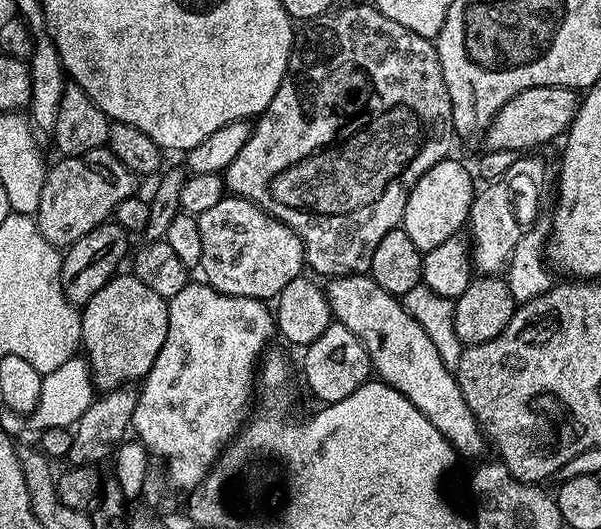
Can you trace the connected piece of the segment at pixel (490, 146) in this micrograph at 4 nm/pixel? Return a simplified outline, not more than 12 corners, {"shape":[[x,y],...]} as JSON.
{"shape":[[541,85],[505,101],[486,150],[527,153],[566,136],[580,96]]}

